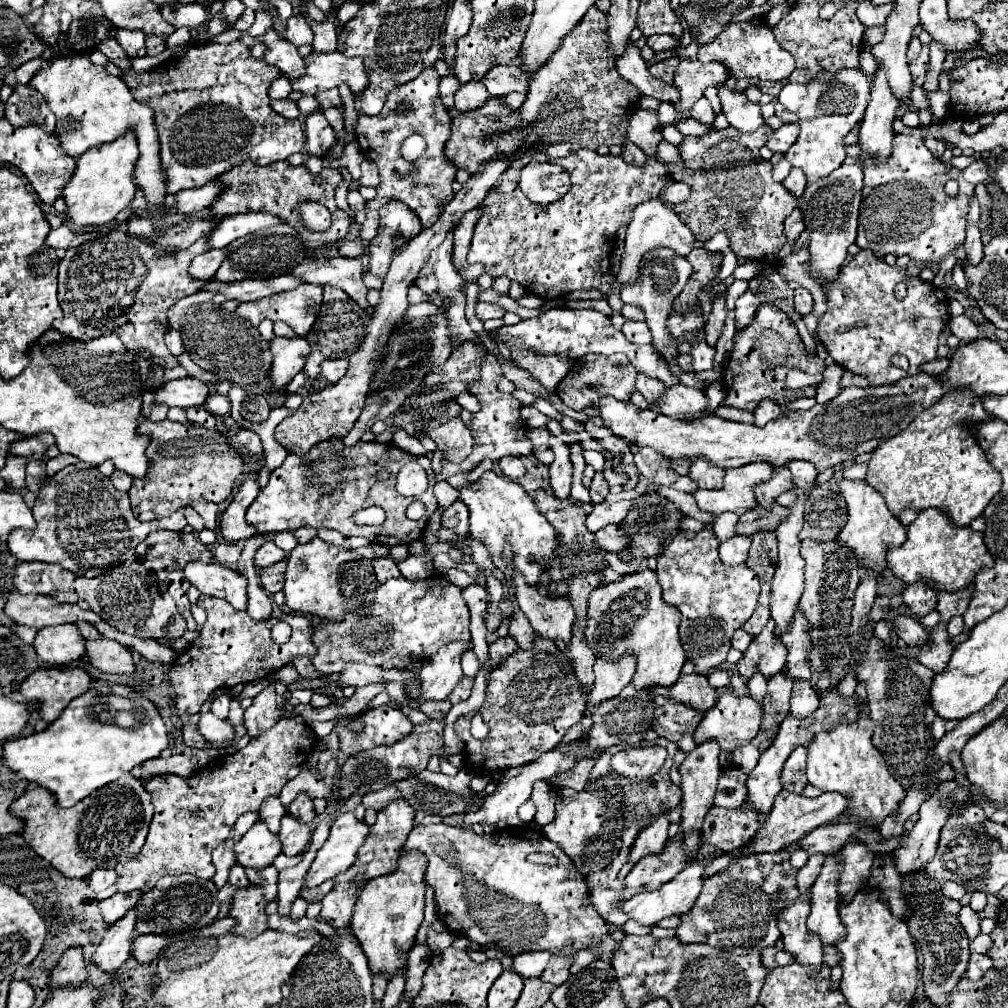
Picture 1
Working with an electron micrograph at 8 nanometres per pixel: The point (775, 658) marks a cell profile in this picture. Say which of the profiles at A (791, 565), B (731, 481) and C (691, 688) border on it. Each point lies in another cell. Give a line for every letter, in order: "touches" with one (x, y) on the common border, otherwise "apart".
A: touches (775, 627)
B: apart
C: apart

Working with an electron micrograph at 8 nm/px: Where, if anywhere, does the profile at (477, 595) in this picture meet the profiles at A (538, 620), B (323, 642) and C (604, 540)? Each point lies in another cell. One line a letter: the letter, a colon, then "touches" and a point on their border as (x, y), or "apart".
A: apart
B: touches (469, 613)
C: apart

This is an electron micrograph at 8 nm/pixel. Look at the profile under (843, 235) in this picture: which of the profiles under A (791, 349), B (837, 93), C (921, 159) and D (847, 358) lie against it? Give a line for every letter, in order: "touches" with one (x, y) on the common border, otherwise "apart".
A: apart
B: touches (826, 175)
C: touches (861, 200)
D: touches (837, 273)

